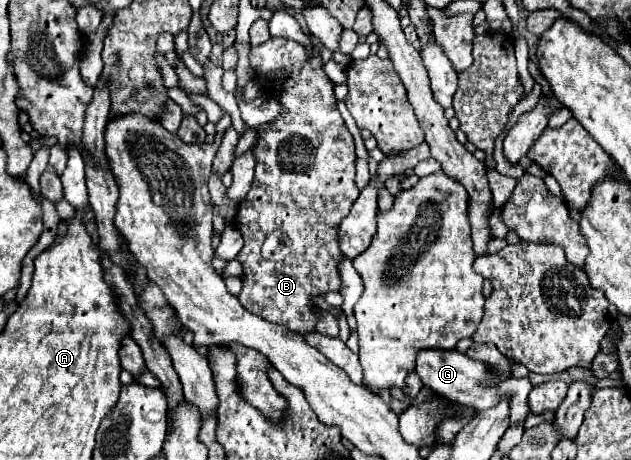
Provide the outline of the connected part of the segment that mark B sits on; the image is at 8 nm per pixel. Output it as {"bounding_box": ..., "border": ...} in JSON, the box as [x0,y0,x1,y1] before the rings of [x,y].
{"bounding_box":[234,37,360,333],"border":[[[270,37],[260,47],[252,47],[250,65],[256,75],[264,75],[282,67],[286,69],[286,75],[276,83],[282,103],[282,117],[274,123],[258,127],[260,137],[254,145],[254,183],[246,199],[240,201],[238,213],[234,217],[234,225],[244,237],[244,247],[236,257],[244,267],[244,287],[238,299],[248,311],[260,313],[262,319],[282,323],[284,327],[298,333],[306,333],[314,331],[318,319],[318,315],[312,311],[312,297],[340,289],[338,261],[342,259],[342,253],[338,249],[338,225],[350,213],[354,201],[360,195],[354,183],[354,139],[346,129],[340,111],[336,109],[334,83],[324,73],[324,63],[318,51],[314,51],[312,61],[308,61],[306,49],[300,43]]]}

